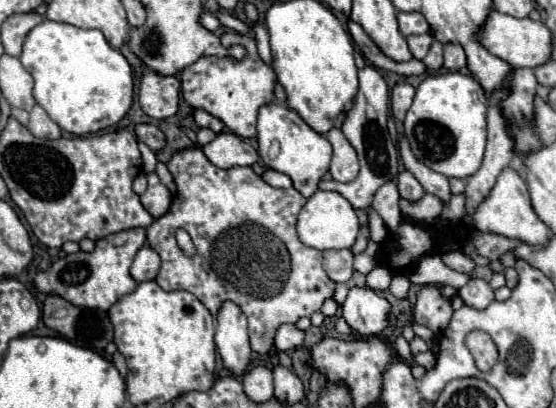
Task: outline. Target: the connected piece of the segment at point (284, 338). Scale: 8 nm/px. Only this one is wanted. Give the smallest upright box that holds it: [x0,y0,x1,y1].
[275,323,305,351]

